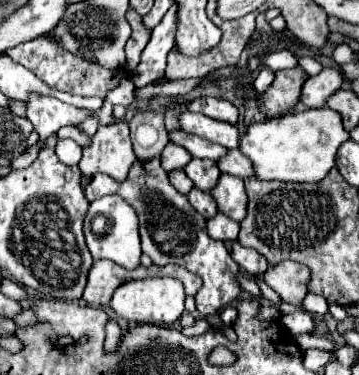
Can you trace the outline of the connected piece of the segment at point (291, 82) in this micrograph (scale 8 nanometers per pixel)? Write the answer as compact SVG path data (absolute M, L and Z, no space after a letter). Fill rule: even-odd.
M301 68L277 72L275 82L269 86L269 90L259 100L263 114L267 118L273 118L273 116L281 116L289 108L293 108L299 102L301 86L305 80L307 80L307 74Z

